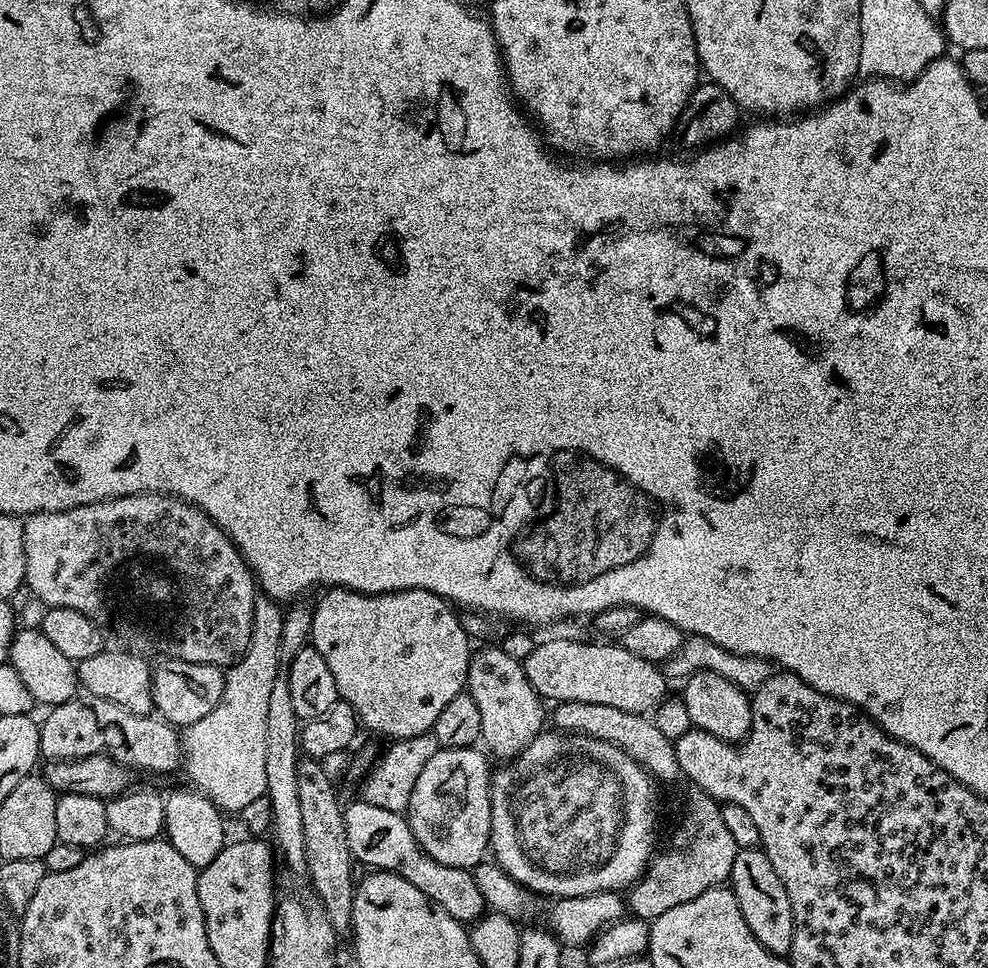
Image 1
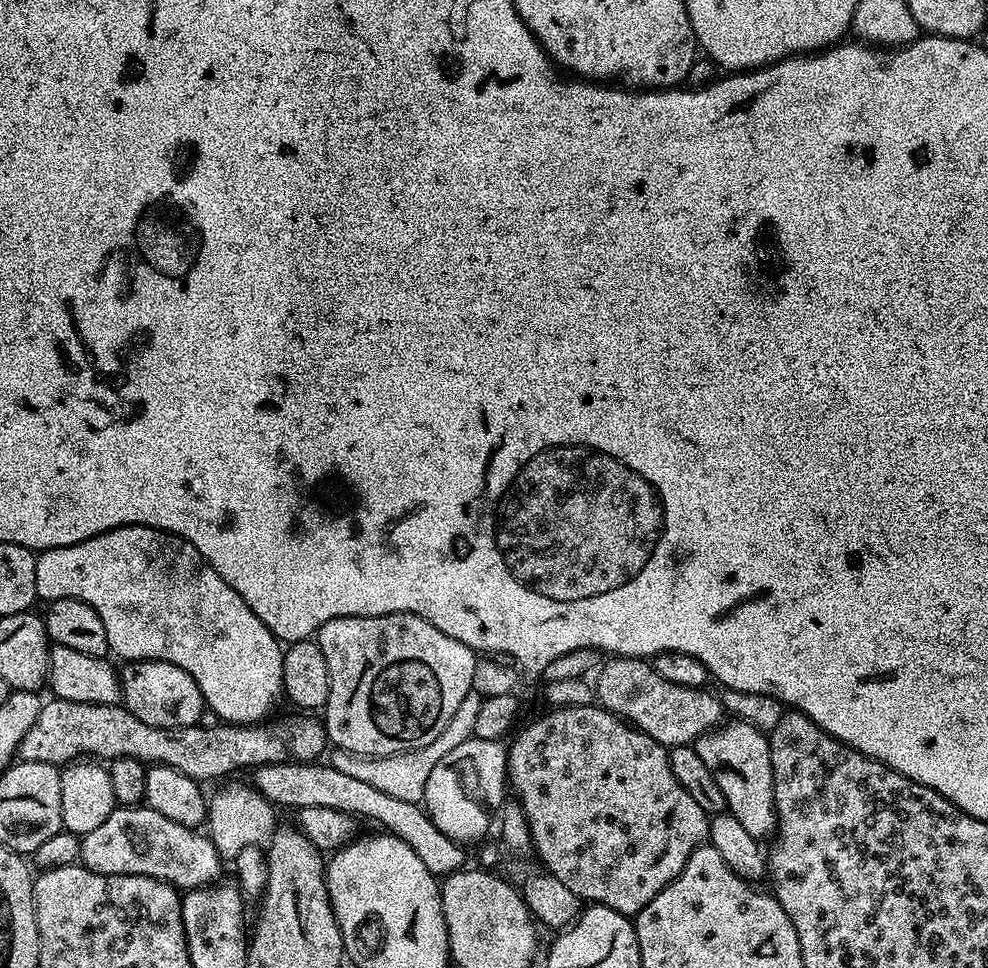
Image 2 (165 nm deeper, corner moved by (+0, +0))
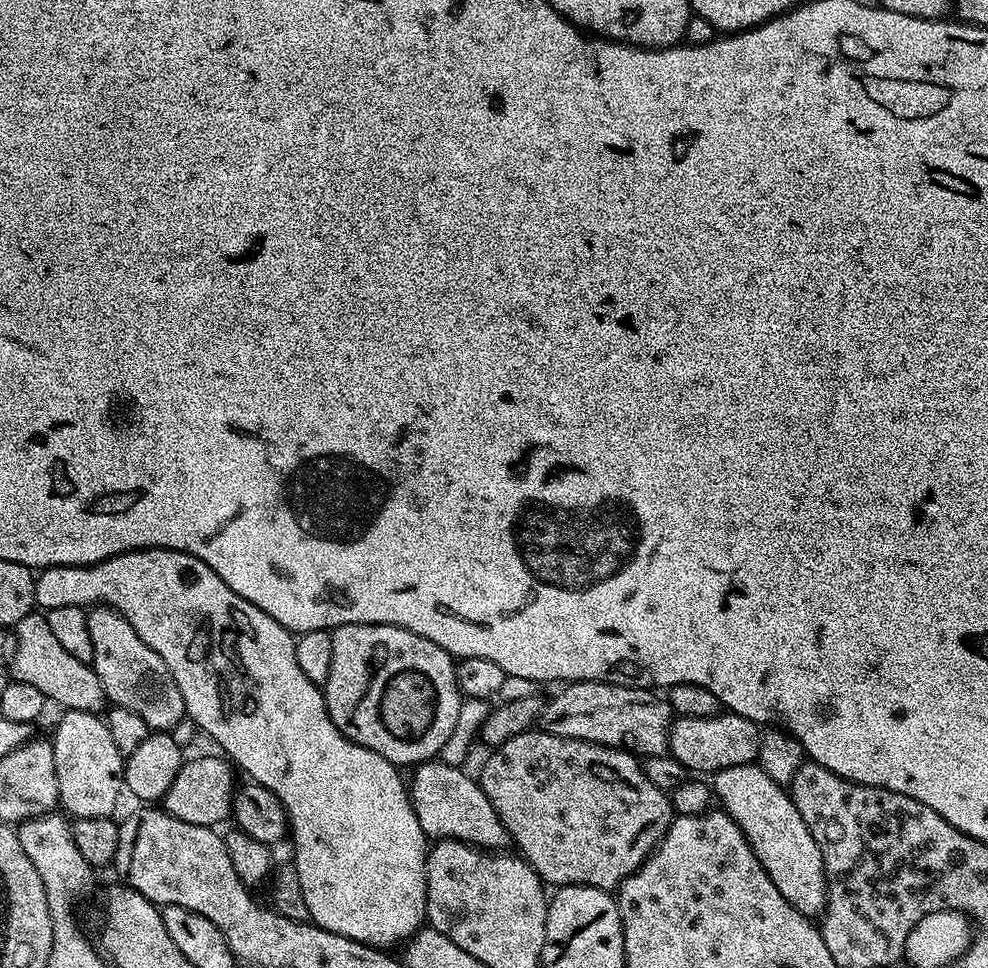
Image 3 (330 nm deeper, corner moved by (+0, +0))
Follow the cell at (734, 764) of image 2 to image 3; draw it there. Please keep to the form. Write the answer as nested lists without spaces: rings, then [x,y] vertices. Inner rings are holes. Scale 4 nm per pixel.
[[[756,762],[726,766],[726,770],[715,773],[711,777],[710,783],[718,804],[720,800],[719,807],[727,812],[742,830],[762,870],[766,870],[766,874],[770,874],[770,882],[778,886],[778,894],[782,894],[782,898],[786,898],[786,902],[790,902],[790,906],[794,906],[794,910],[798,910],[804,916],[819,917],[824,910],[828,889],[822,862],[822,850],[818,850],[818,842],[814,842],[814,834],[806,830],[806,822],[802,822],[802,814],[798,814],[798,806],[794,806],[789,789],[783,784],[774,782],[774,778],[770,778],[770,774],[766,774],[766,770]]]

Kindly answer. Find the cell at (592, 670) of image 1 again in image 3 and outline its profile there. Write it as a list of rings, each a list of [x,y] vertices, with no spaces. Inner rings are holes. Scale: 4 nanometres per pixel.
[[[722,710],[710,718],[676,716],[672,722],[668,752],[681,766],[688,769],[689,773],[715,774],[726,770],[726,766],[759,761],[761,731],[761,725],[727,710]]]

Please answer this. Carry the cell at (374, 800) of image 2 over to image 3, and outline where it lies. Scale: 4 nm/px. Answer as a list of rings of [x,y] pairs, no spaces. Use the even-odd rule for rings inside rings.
[[[223,755],[196,756],[185,759],[184,765],[178,770],[178,778],[166,790],[162,807],[174,818],[182,818],[182,822],[190,822],[194,826],[220,826],[232,814],[232,798],[238,780],[232,777],[234,768]]]

